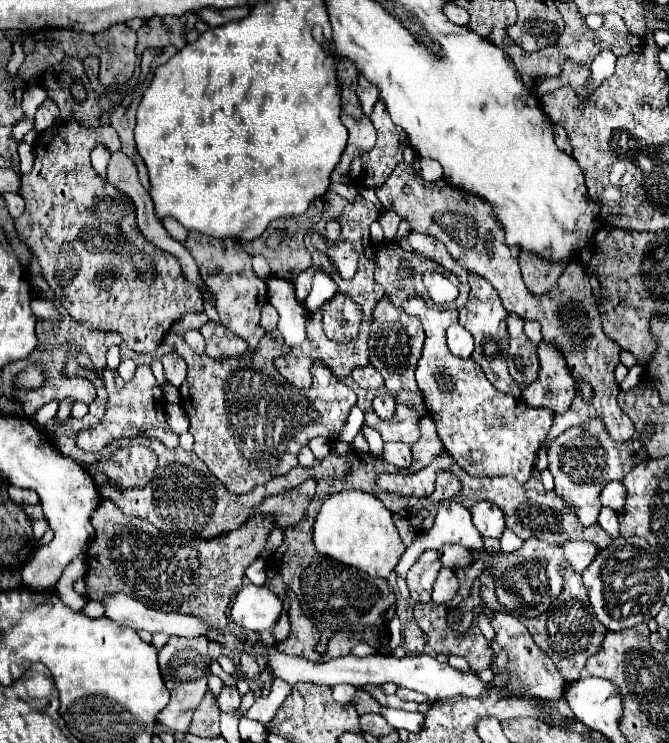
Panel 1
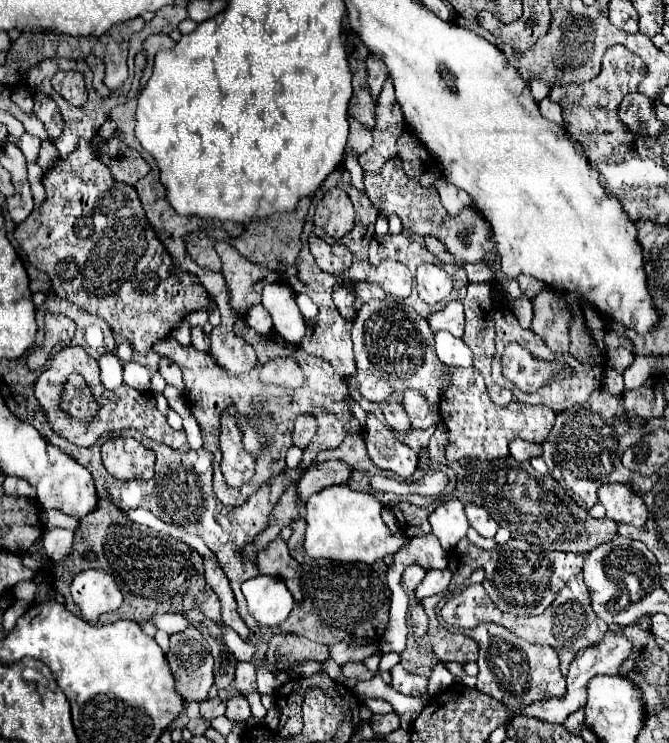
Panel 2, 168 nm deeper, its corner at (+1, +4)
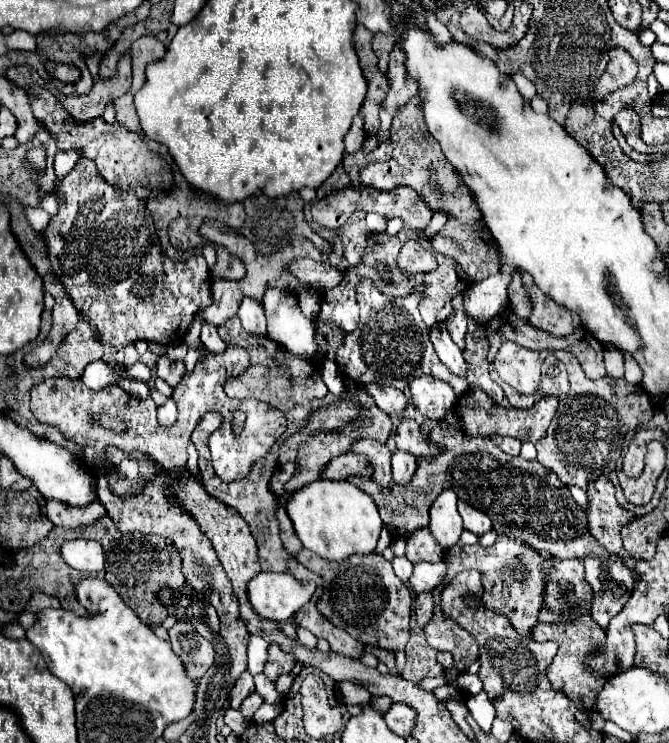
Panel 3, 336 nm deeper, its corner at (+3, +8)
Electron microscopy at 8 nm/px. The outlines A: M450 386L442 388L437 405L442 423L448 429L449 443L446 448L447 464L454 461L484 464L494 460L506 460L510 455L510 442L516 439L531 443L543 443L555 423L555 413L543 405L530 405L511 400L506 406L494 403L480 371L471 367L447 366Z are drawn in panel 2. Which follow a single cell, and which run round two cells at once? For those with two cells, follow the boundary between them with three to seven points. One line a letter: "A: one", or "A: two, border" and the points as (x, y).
A: one

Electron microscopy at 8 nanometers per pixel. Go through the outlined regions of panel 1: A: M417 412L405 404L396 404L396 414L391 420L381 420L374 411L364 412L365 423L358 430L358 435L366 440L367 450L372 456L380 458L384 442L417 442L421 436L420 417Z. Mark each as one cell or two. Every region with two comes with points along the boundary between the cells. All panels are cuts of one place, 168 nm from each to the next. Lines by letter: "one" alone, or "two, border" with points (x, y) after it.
A: two, border (365, 423), (375, 428), (384, 441)

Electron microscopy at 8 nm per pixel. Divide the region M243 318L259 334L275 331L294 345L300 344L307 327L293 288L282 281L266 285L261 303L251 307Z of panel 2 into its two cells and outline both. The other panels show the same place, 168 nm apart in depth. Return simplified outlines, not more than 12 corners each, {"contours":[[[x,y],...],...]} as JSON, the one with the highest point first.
{"contours":[[[293,288],[263,289],[273,331],[299,345],[307,326]],[[261,303],[243,318],[259,334],[273,331],[271,314]]]}

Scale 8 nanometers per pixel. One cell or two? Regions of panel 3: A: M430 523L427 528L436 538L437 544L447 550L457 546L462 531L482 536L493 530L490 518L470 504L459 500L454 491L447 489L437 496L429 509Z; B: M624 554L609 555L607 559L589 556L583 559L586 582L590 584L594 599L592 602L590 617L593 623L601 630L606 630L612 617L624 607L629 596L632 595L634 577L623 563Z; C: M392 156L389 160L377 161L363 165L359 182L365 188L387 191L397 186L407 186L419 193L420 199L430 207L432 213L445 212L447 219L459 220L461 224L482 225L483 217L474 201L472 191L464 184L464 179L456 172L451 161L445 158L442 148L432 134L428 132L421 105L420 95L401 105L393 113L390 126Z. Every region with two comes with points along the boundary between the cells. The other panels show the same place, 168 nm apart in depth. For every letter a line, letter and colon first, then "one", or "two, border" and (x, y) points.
A: two, border (459, 500), (456, 503), (456, 509), (464, 529)
B: one
C: one

